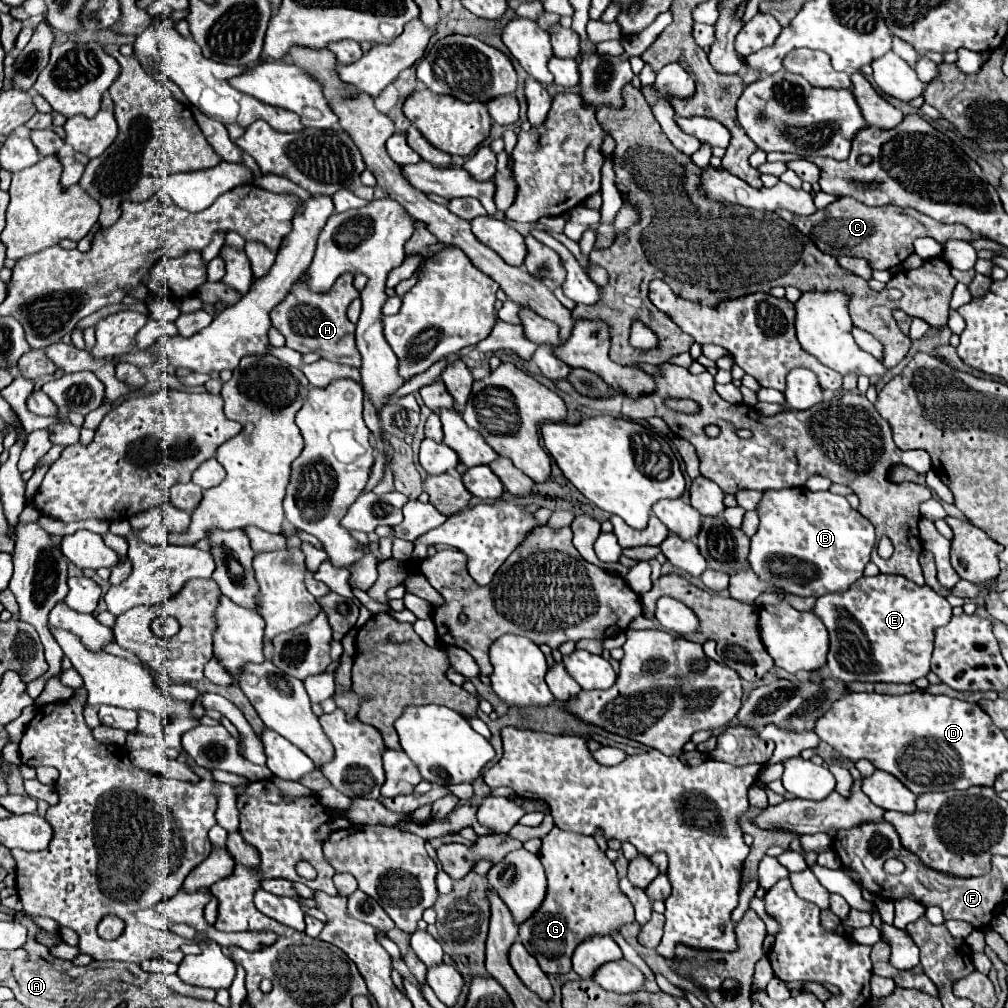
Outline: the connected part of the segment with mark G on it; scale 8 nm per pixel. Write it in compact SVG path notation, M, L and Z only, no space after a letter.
M554 828L542 838L542 848L538 856L546 870L548 894L546 894L542 908L530 920L526 920L526 924L520 926L520 942L536 958L538 966L546 974L566 974L568 970L572 970L570 958L572 958L576 944L580 944L590 934L610 934L610 930L618 930L622 924L634 922L634 906L624 896L624 892L618 888L616 868L606 858L606 854L600 852L594 838Z

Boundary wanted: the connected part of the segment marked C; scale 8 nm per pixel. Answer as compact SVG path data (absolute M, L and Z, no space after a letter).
M842 196L834 204L826 206L824 210L816 210L812 216L796 216L788 210L778 208L776 210L786 222L794 224L802 234L810 234L810 240L826 254L832 256L854 256L854 258L864 258L870 262L874 270L890 270L898 264L902 264L912 252L914 252L914 240L920 236L934 238L942 248L946 248L948 240L978 240L982 234L970 232L962 224L942 224L932 220L930 216L924 216L920 212L914 212L910 208L900 208L900 206L878 206L870 208L854 198Z

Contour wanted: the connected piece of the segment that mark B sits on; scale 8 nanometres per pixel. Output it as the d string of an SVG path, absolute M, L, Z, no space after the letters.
M786 488L786 490L766 490L764 492L764 498L760 500L760 506L758 506L758 516L760 516L760 526L758 526L758 532L752 536L752 544L750 544L750 554L748 554L748 562L752 566L752 570L766 582L772 582L776 586L782 586L784 590L796 594L796 596L814 596L814 598L820 598L828 592L842 592L842 590L848 590L864 572L864 566L870 562L870 552L876 544L876 536L874 536L874 526L864 518L860 516L858 510L854 510L848 500L844 496L836 496L832 492L810 492L808 488Z

